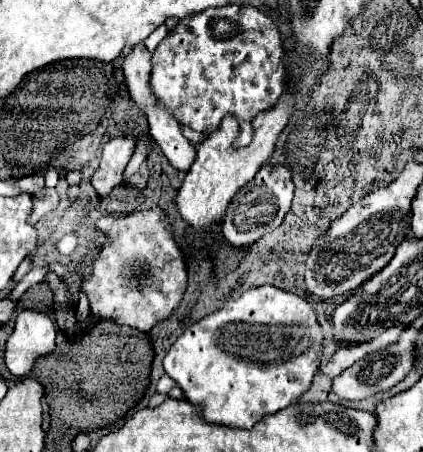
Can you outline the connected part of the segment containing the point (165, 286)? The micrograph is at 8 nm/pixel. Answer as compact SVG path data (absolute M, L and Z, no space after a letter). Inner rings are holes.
M153 206L121 218L101 216L95 228L105 234L105 244L91 264L89 278L81 282L91 316L149 332L177 310L187 288L187 264L165 218L165 210Z

